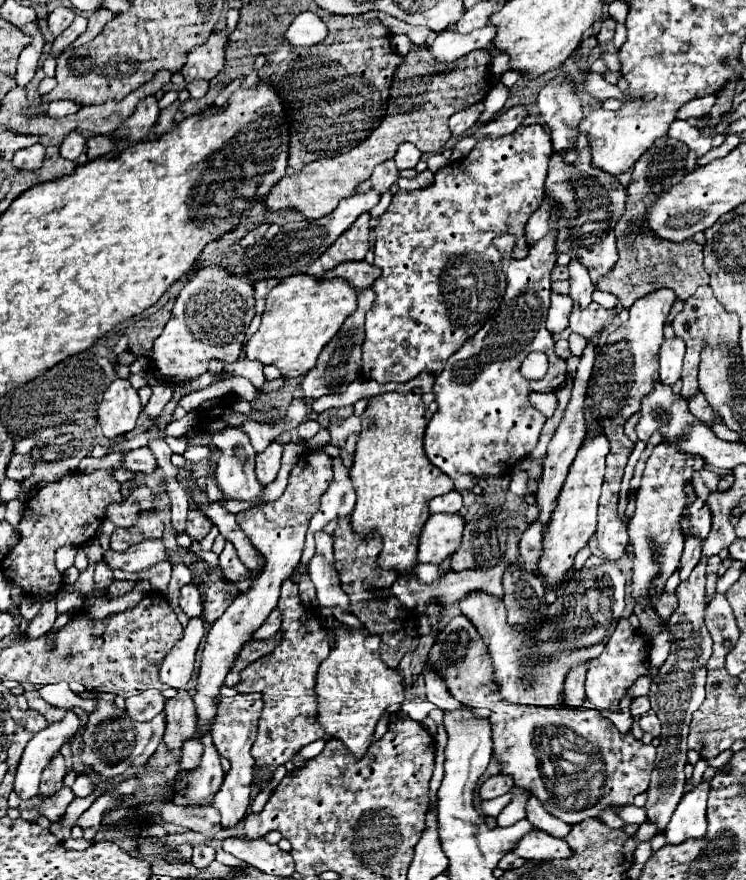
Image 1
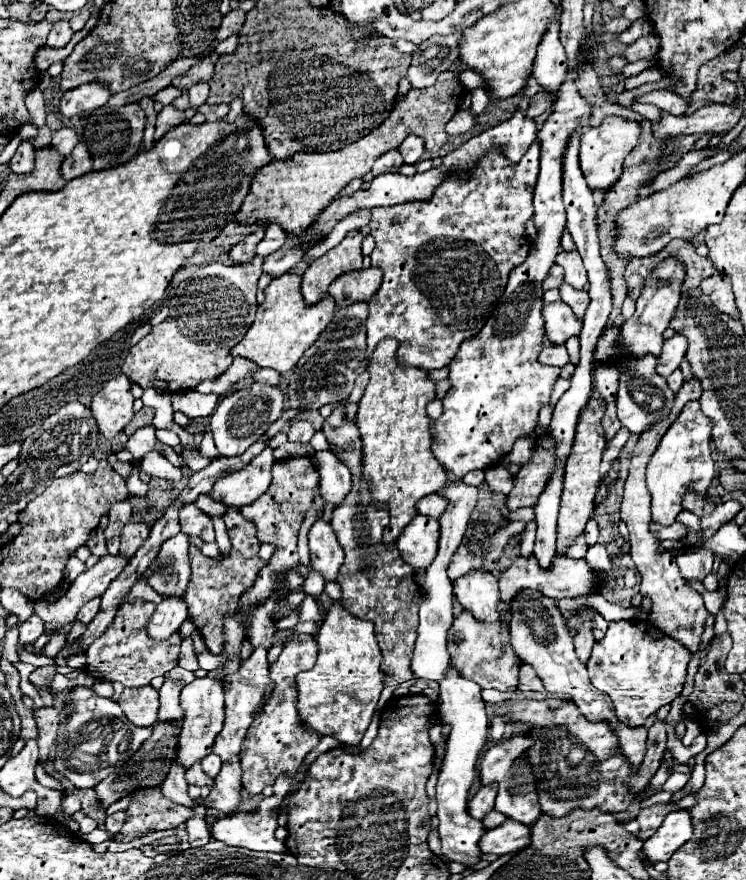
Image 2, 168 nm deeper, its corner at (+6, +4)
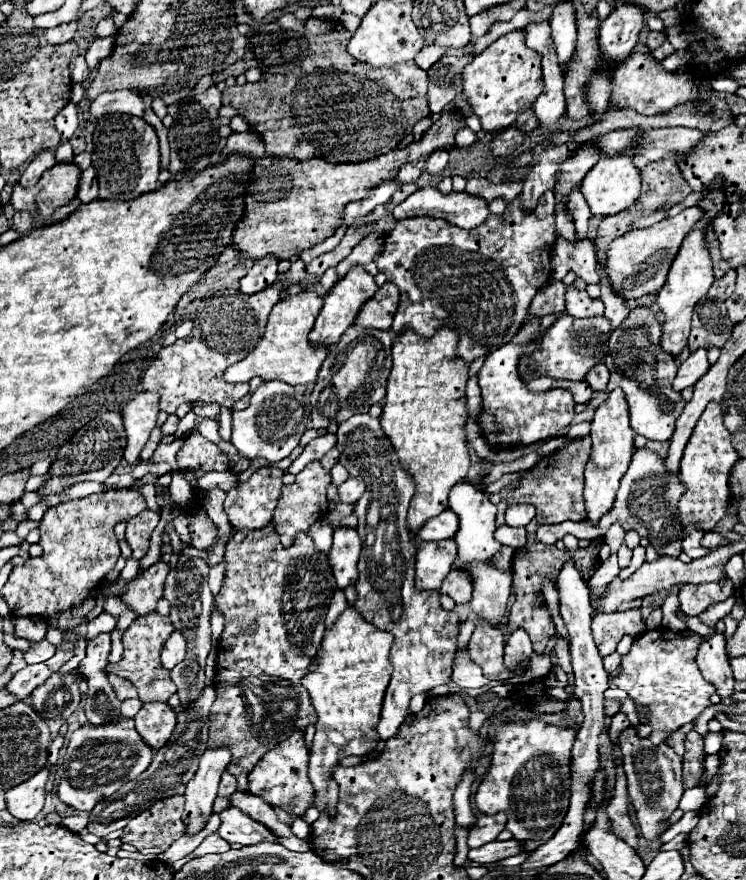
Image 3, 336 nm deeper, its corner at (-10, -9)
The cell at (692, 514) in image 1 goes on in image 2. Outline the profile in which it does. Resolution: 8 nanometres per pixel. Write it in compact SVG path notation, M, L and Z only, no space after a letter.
M674 521L672 525L668 525L668 527L664 527L664 525L656 525L656 523L652 523L652 533L660 539L660 541L664 541L664 539L674 539L674 541L682 541L684 539L684 535L688 533L688 527L684 525L684 523L680 523L680 521Z

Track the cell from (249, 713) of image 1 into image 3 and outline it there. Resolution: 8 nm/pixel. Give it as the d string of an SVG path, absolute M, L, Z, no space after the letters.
M266 526L264 530L236 530L226 546L226 576L220 594L216 596L216 604L226 618L226 626L220 638L220 650L216 658L216 674L214 674L214 690L216 700L210 710L210 740L208 748L226 746L232 752L232 762L227 771L236 776L238 790L246 790L248 772L256 762L274 746L290 738L296 730L304 732L306 726L316 722L316 712L310 704L310 696L306 688L300 684L300 678L308 674L312 660L320 648L324 636L324 618L330 606L334 592L338 590L336 580L332 576L332 566L328 556L316 550L312 538L306 532L296 536L296 542L290 548L280 544L276 530Z

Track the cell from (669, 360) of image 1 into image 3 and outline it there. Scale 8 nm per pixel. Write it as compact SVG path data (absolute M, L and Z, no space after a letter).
M700 348L678 366L678 374L676 374L674 384L672 384L674 390L680 392L688 386L694 386L698 382L698 378L704 376L708 370L710 370L710 362L706 358L706 348Z

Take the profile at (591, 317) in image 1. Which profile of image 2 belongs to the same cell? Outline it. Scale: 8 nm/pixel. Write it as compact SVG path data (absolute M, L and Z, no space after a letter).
M562 283L560 285L560 299L572 307L572 311L578 319L584 317L586 309L588 309L588 293L586 291L576 291L570 285Z

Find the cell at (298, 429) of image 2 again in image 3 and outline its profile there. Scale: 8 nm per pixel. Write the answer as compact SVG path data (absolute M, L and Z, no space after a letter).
M324 434L324 436L320 436L320 438L316 438L316 440L312 440L306 448L304 448L304 452L292 462L292 466L290 466L290 474L298 474L306 464L310 464L312 460L320 460L328 450L332 450L336 446L336 436L332 436L332 434Z

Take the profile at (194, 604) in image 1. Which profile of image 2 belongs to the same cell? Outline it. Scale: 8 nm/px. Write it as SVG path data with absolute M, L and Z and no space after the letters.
M164 597L148 621L148 633L154 639L170 637L170 633L174 633L188 617L188 605L184 599Z

